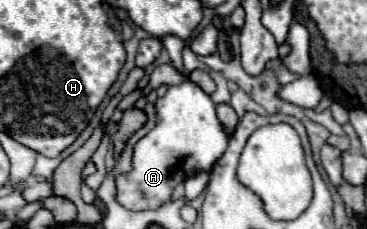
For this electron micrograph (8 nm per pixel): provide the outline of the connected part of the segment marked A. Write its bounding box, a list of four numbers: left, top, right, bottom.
[116,37,230,211]

